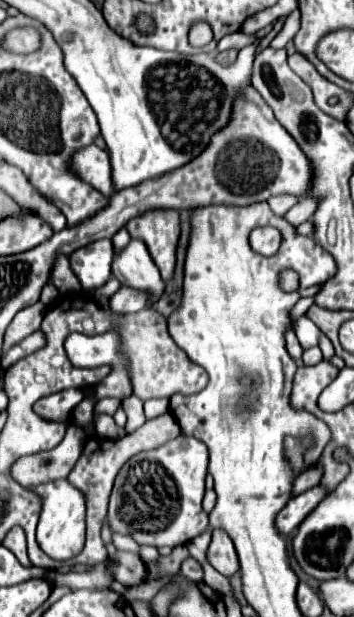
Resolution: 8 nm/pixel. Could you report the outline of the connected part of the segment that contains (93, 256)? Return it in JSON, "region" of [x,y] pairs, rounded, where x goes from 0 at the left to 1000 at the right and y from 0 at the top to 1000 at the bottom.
{"region":[[[311,387],[266,391],[243,400],[215,404],[192,420],[209,446],[226,452],[237,468],[288,465],[311,449],[322,404]]]}

